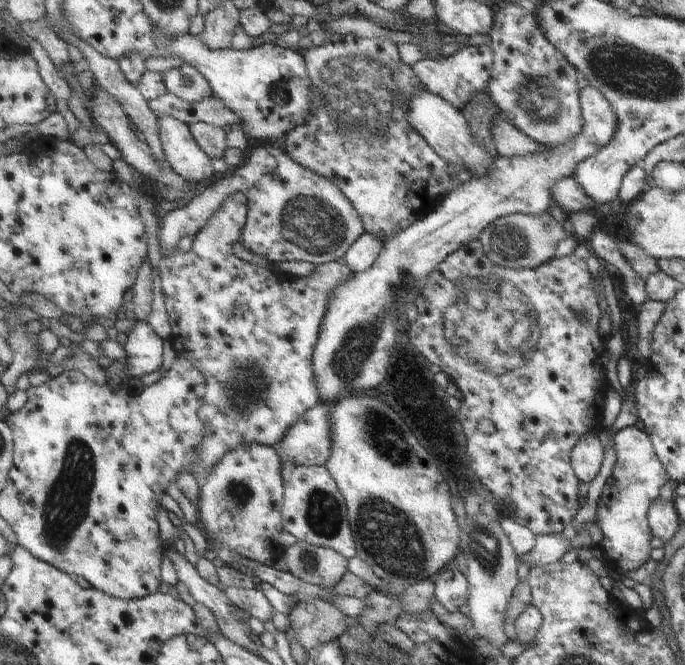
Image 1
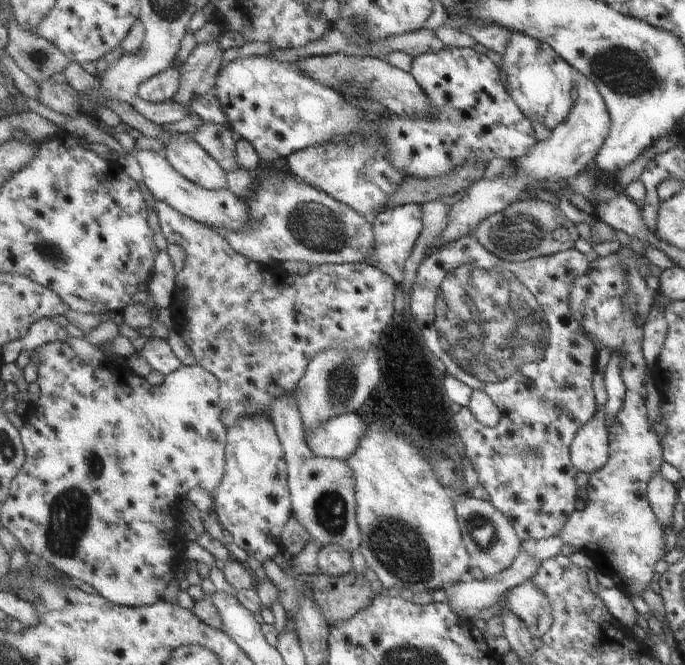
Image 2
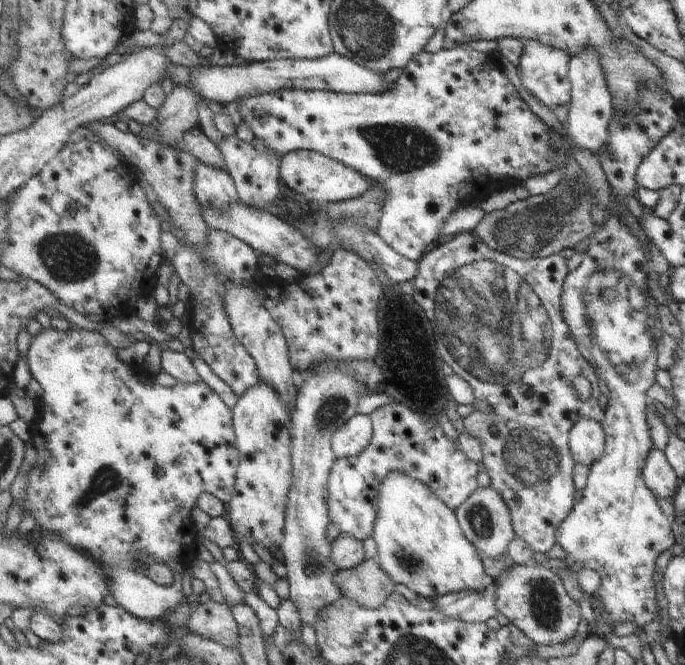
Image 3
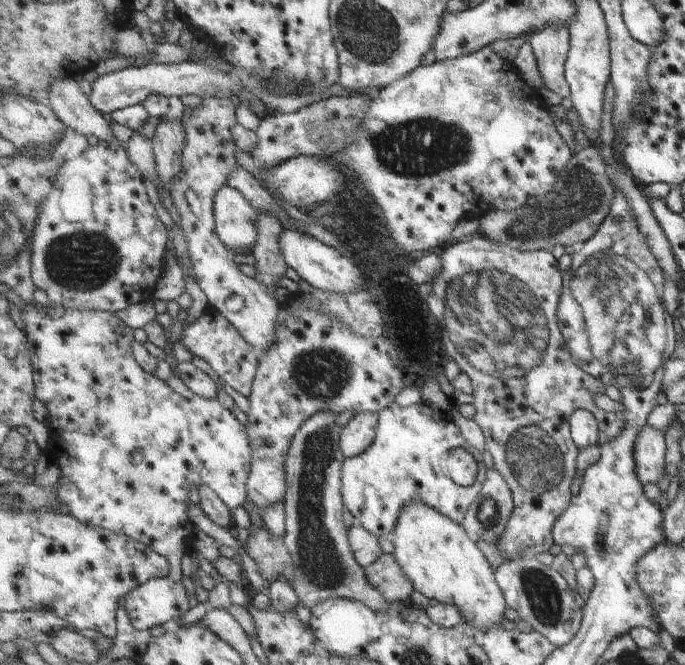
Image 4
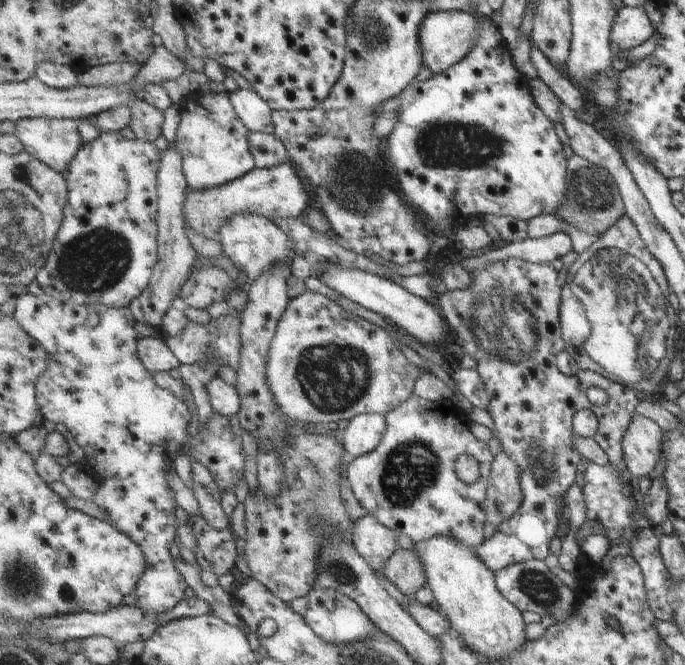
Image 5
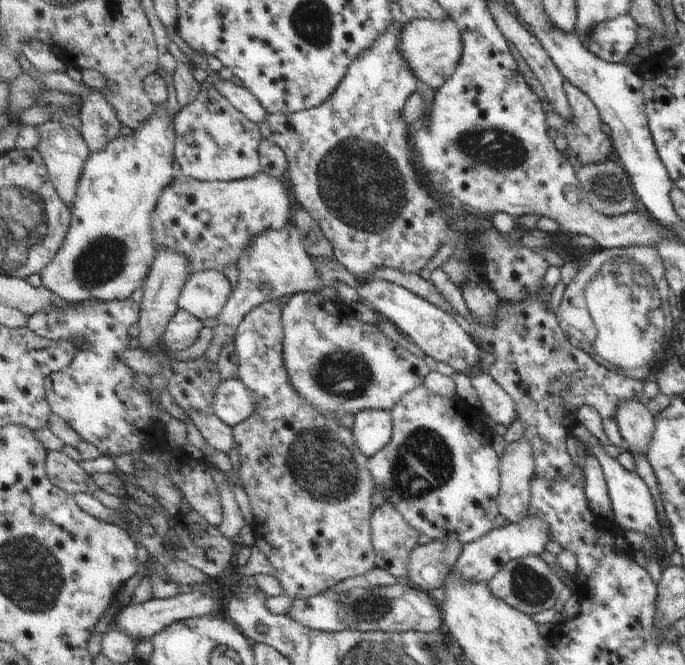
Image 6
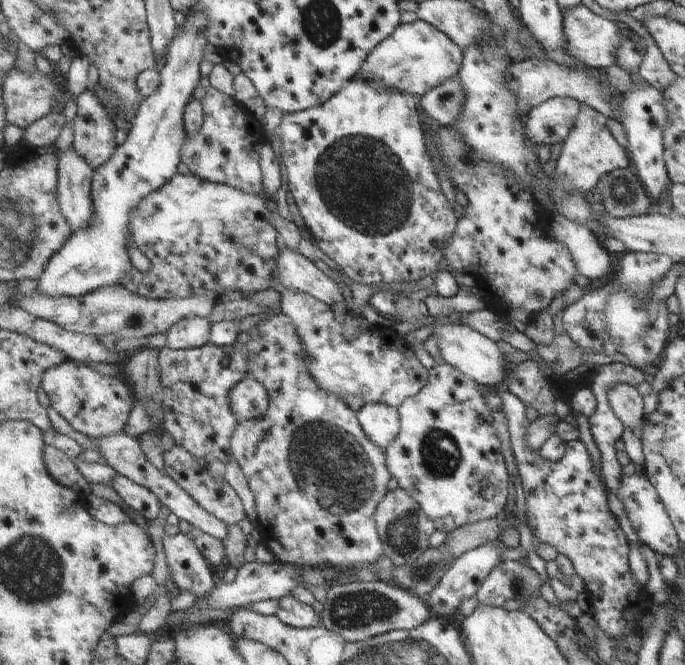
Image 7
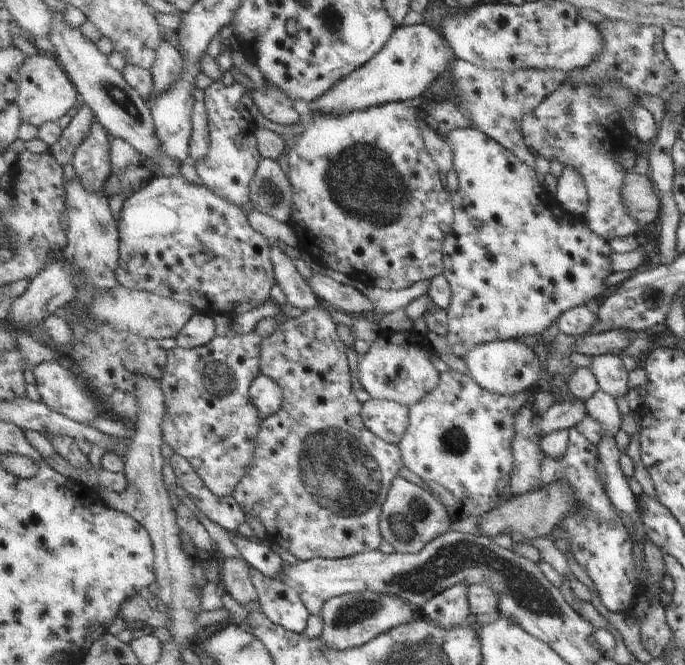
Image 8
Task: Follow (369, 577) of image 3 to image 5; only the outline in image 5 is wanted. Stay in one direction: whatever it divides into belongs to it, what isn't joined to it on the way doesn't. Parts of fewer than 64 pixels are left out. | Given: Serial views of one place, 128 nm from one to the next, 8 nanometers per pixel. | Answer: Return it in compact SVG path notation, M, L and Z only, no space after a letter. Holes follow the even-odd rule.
M398 549L386 563L382 574L407 597L414 598L415 594L426 586L426 575L414 550Z

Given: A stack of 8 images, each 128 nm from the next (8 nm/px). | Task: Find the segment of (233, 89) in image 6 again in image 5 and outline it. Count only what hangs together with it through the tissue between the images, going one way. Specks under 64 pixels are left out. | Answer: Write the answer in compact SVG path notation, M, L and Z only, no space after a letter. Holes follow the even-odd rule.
M237 89L228 94L235 111L250 131L275 135L273 111L269 104L253 90Z

